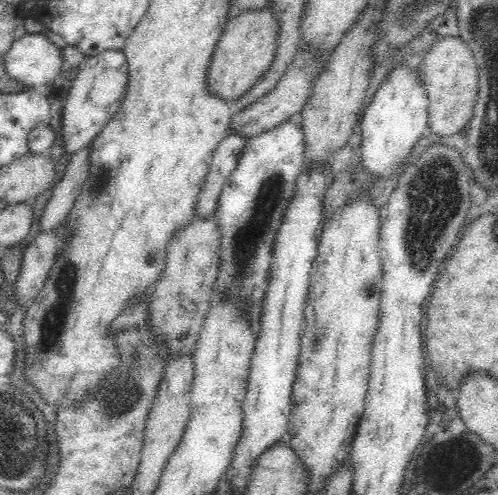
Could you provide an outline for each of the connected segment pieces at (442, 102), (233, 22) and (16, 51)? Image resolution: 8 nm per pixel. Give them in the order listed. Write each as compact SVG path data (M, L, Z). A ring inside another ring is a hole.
M459 37L442 38L422 57L418 71L424 77L426 93L430 99L427 131L444 139L462 132L462 128L474 116L480 86L478 65L468 44Z
M268 2L257 9L246 9L230 17L208 68L208 87L212 89L212 93L218 93L226 100L238 99L270 70L278 54L278 36L282 30L280 17L276 12L278 9Z
M26 33L10 46L2 58L8 75L26 83L26 86L44 89L62 73L64 55L52 40L40 33Z

